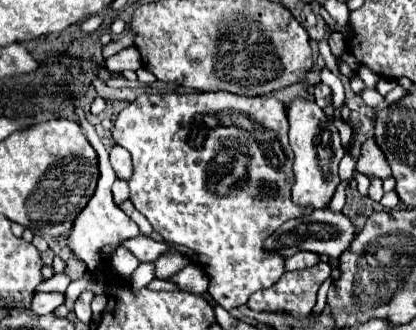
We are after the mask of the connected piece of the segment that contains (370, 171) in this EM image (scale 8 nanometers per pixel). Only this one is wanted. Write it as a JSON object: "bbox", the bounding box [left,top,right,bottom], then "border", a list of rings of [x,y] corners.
{"bbox":[357,138,391,180],"border":[[[369,138],[361,148],[361,156],[357,160],[357,172],[365,174],[367,178],[381,178],[381,180],[391,176],[389,164],[385,162],[383,152],[377,148],[373,138]]]}

